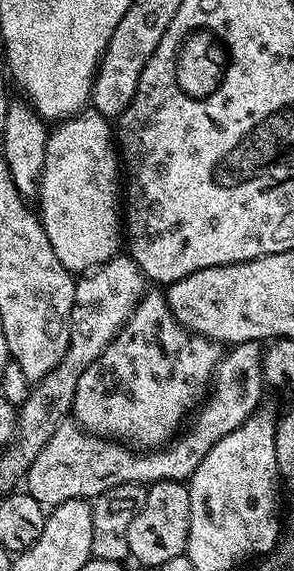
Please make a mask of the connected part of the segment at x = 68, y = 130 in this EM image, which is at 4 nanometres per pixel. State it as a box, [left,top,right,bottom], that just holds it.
[38,110,122,273]

